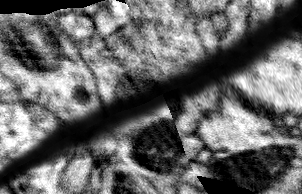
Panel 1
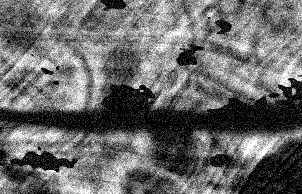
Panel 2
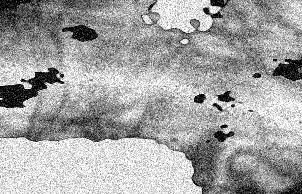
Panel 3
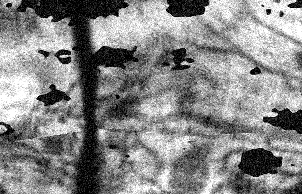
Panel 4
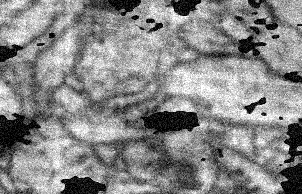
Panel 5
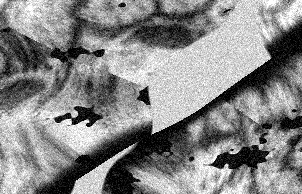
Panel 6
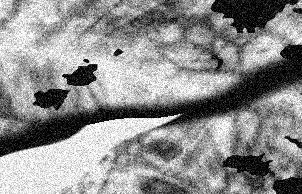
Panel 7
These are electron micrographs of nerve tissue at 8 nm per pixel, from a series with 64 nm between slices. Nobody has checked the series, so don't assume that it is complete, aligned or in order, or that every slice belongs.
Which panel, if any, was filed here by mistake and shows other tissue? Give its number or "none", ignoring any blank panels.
6

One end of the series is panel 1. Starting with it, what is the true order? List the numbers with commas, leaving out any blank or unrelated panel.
1, 2, 3, 4, 5, 7

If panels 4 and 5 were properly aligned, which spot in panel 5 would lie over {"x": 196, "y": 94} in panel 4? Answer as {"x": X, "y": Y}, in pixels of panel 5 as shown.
{"x": 225, "y": 100}

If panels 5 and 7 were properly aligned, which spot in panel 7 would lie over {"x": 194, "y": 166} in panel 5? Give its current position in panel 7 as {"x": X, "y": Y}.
{"x": 206, "y": 161}

